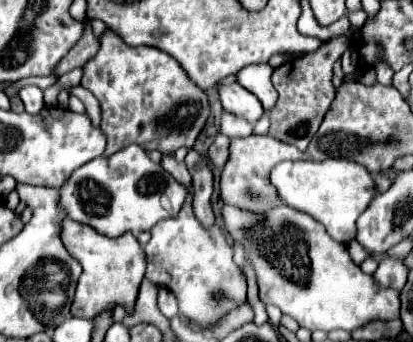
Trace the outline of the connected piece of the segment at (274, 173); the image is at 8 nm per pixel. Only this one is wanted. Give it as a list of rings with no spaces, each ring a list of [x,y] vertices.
[[[343,159],[281,161],[275,165],[275,169],[269,171],[269,181],[285,205],[311,215],[339,243],[349,243],[355,239],[355,221],[375,197],[375,183],[371,173],[363,169],[363,165],[355,165],[353,161]]]

